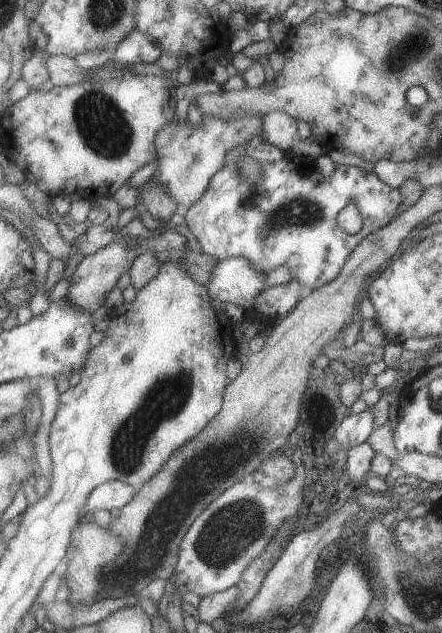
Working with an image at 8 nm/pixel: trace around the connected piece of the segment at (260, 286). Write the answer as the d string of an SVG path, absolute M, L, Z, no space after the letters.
M244 257L219 259L212 272L212 278L205 286L210 296L219 303L225 305L232 303L244 309L253 309L255 298L268 288L267 280L265 280L266 275L261 270L257 271Z

